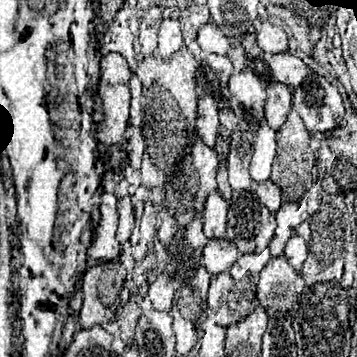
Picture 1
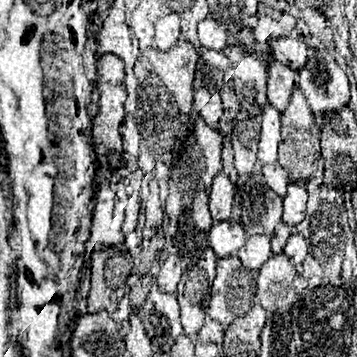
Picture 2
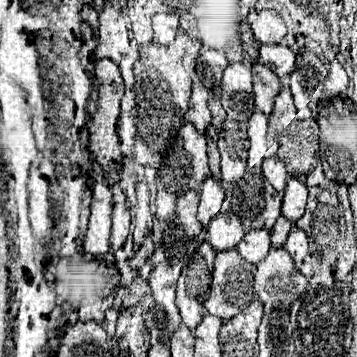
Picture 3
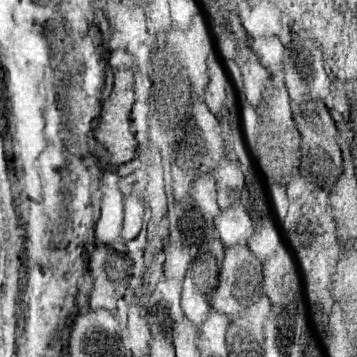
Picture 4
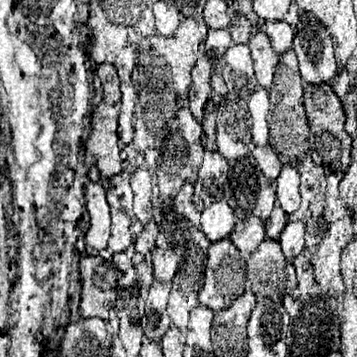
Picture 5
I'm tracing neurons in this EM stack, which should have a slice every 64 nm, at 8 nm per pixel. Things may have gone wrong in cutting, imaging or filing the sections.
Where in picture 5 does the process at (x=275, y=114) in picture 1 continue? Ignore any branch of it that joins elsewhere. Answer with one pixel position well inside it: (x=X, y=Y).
(x=266, y=60)

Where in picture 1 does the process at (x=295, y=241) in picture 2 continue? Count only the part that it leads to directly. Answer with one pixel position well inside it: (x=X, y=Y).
(x=295, y=254)

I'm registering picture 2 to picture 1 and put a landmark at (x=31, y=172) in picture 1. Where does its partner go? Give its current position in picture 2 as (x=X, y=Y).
(x=30, y=171)

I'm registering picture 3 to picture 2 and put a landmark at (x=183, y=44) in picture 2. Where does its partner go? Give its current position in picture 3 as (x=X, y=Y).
(x=182, y=45)

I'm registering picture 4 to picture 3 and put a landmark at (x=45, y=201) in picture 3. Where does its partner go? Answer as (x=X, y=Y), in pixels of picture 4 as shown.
(x=58, y=191)

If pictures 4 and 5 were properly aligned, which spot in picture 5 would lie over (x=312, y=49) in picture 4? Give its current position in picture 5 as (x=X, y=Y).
(x=322, y=37)

